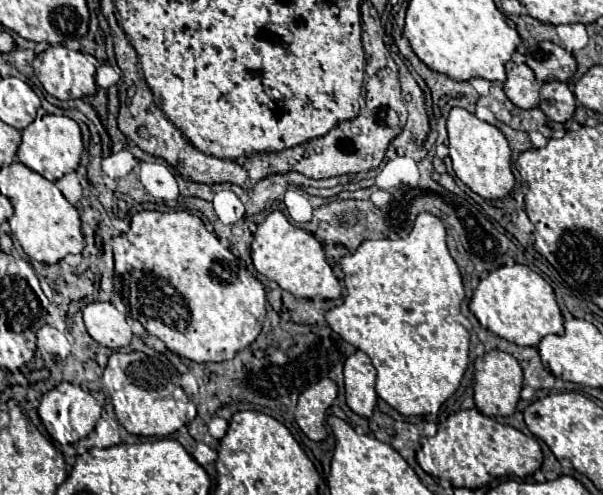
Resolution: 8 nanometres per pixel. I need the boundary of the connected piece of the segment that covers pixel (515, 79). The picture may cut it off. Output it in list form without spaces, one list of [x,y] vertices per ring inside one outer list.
[[[512,61],[506,63],[506,83],[504,83],[504,93],[506,97],[520,109],[534,109],[540,103],[538,97],[538,81],[534,79],[534,73],[528,65],[516,65]]]

